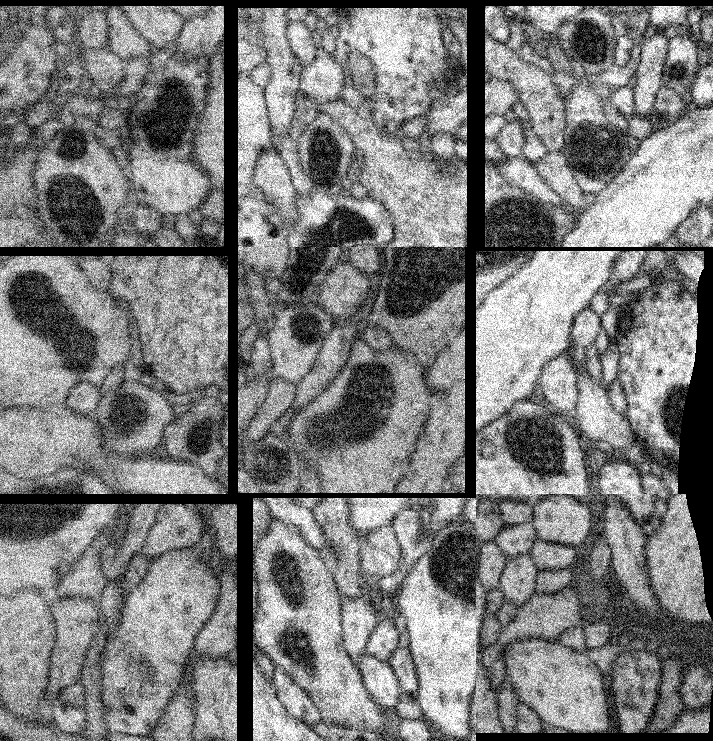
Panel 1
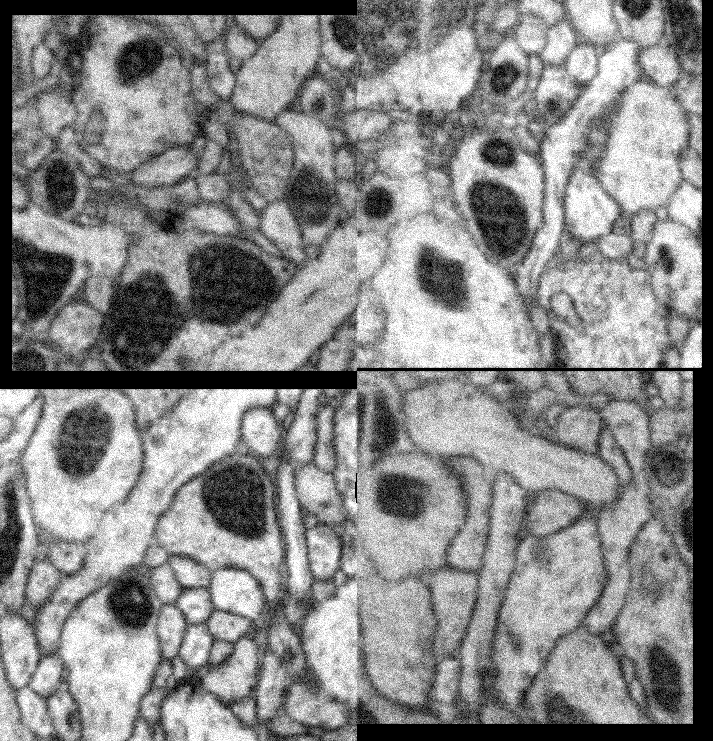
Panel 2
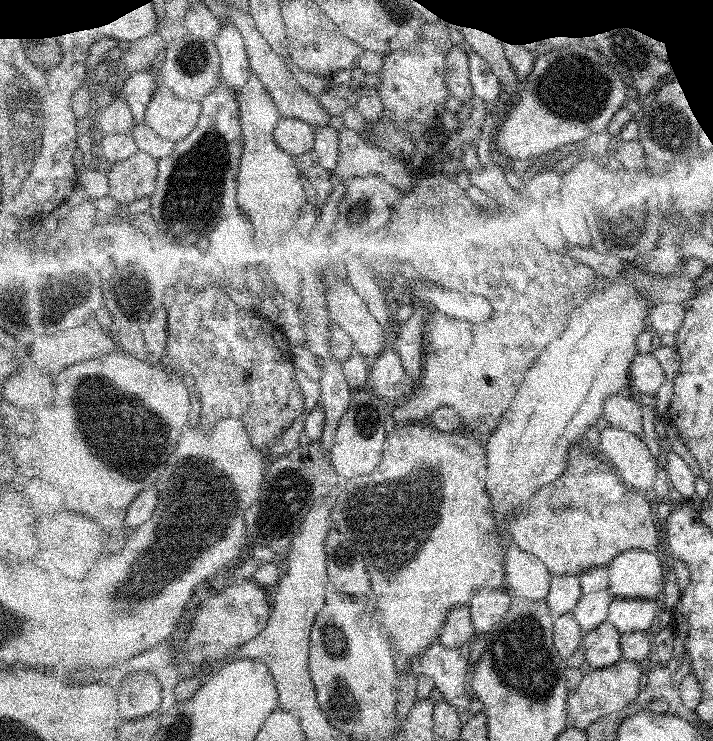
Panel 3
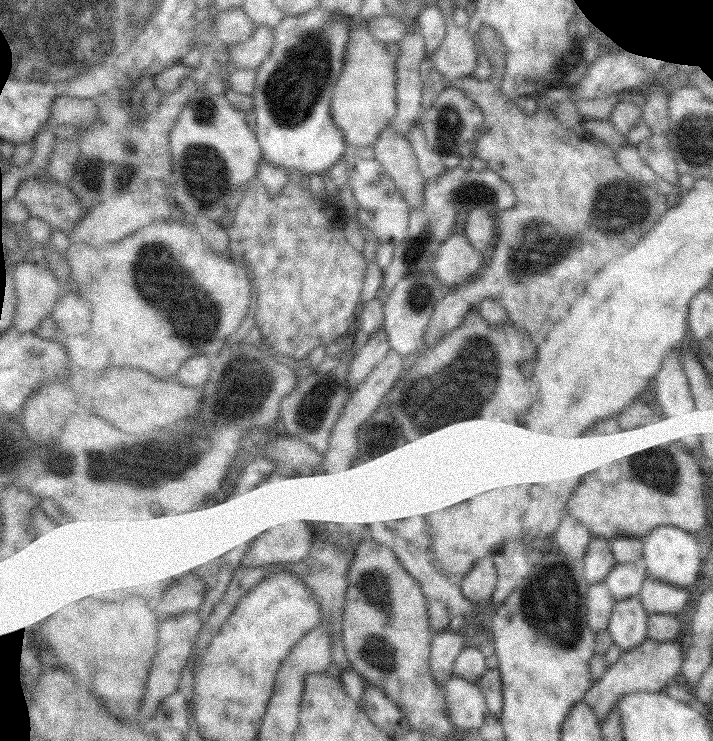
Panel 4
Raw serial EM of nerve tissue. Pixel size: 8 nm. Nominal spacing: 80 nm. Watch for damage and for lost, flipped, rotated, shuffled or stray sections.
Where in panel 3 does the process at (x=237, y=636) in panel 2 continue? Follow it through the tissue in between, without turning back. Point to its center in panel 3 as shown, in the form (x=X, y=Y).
(x=627, y=615)

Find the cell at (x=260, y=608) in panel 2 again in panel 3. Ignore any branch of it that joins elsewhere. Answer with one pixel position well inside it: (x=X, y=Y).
(x=636, y=574)

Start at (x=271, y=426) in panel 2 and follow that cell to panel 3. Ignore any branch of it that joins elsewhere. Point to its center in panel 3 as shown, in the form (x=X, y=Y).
(x=631, y=455)

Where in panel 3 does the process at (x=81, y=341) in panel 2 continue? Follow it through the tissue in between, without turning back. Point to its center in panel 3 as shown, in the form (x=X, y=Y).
(x=390, y=378)

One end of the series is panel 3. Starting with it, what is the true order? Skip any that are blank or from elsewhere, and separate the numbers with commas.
3, 4, 1, 2

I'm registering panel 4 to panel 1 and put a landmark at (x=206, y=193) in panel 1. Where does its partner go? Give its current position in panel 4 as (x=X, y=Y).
(x=334, y=163)

